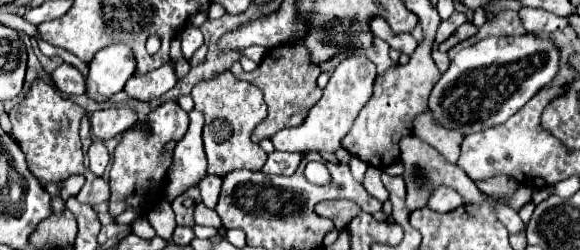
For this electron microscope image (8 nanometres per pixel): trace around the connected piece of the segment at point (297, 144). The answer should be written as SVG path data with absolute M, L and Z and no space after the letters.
M361 52L349 54L331 74L329 84L323 90L323 98L309 110L307 118L303 124L293 126L293 128L283 128L279 130L271 142L275 144L275 150L281 152L327 152L335 154L341 150L341 140L345 134L349 134L357 114L363 110L363 106L369 102L373 96L373 82L377 78L375 64L367 60Z

